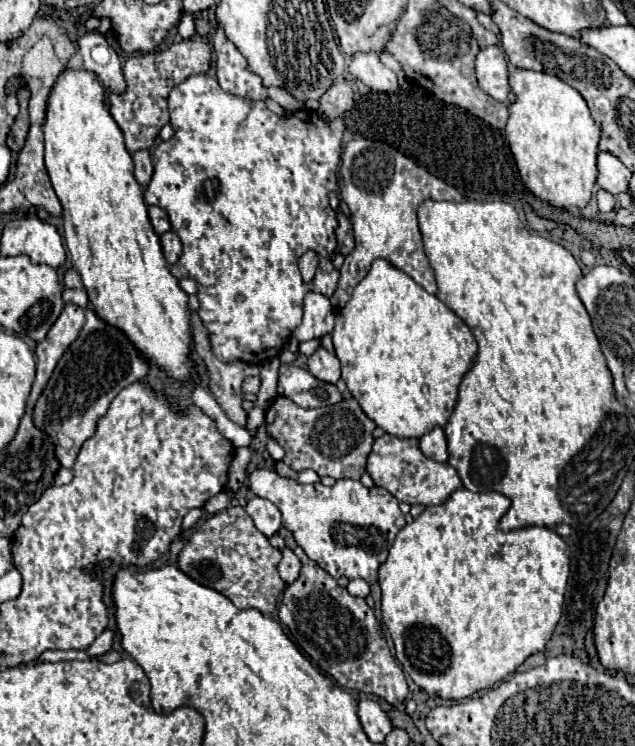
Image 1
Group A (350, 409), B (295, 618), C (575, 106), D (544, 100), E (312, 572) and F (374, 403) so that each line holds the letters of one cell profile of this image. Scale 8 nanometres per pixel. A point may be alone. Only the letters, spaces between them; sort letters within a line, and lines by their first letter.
A
B E
C D
F

